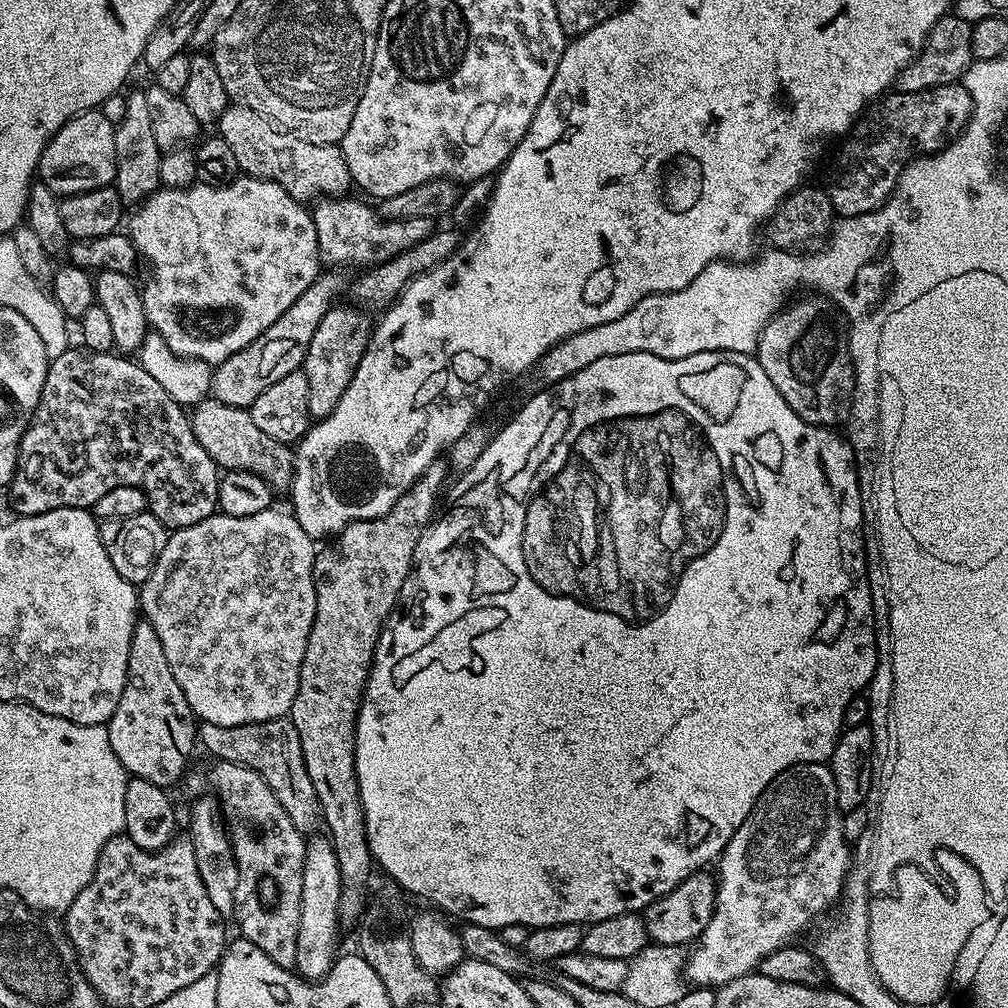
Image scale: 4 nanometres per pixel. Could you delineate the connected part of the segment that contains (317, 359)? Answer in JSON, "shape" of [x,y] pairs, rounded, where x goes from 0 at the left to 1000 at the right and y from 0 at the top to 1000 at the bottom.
{"shape":[[[331,304],[315,319],[315,327],[312,327],[312,335],[308,335],[308,347],[304,347],[304,355],[300,367],[304,371],[304,379],[308,382],[308,414],[320,415],[335,403],[335,395],[343,391],[343,383],[351,375],[351,367],[355,367],[355,359],[359,359],[359,351],[363,351],[365,337],[369,333],[371,317],[360,306]]]}

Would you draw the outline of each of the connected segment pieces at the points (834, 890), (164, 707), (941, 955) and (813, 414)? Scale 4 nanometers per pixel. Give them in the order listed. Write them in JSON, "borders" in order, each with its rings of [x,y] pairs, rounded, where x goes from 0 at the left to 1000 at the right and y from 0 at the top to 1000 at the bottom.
{"borders":[[[[820,757],[790,758],[767,772],[764,780],[760,780],[760,784],[754,789],[752,796],[744,804],[740,815],[736,815],[736,819],[732,819],[728,831],[724,831],[724,835],[712,850],[714,865],[712,864],[710,869],[710,898],[708,899],[708,907],[704,911],[704,919],[700,919],[700,923],[696,926],[694,932],[689,934],[688,939],[686,941],[688,944],[684,943],[682,945],[679,954],[679,968],[684,977],[710,982],[713,981],[715,976],[728,974],[728,970],[747,967],[753,961],[756,950],[760,950],[760,946],[768,946],[768,942],[783,939],[789,934],[786,933],[789,929],[796,928],[805,919],[806,912],[809,909],[815,908],[820,901],[828,902],[832,898],[837,884],[837,873],[841,870],[842,857],[845,854],[843,834],[835,827],[836,814],[837,812],[831,800],[829,774],[825,771],[825,763]]],[[[136,614],[133,621],[125,681],[121,692],[117,692],[117,704],[113,704],[105,721],[109,740],[128,771],[153,776],[153,780],[164,784],[178,776],[190,745],[196,742],[196,715],[185,696],[185,688],[181,688],[181,681],[173,673],[169,657],[165,657],[157,628],[145,614]]],[[[899,865],[892,870],[893,889],[889,893],[866,892],[861,898],[861,945],[865,963],[873,970],[873,976],[888,992],[894,992],[899,998],[905,996],[929,996],[935,986],[937,968],[940,957],[948,947],[948,940],[960,928],[961,921],[972,914],[972,893],[952,893],[952,897],[964,897],[964,901],[952,901],[952,897],[942,895],[943,888],[932,881],[918,865]]],[[[806,292],[803,295],[803,298],[794,298],[791,302],[783,301],[766,314],[766,318],[756,327],[748,352],[753,357],[756,367],[760,367],[760,375],[764,375],[764,379],[768,379],[772,391],[776,391],[776,395],[780,395],[784,407],[788,407],[788,411],[792,411],[792,415],[796,415],[801,421],[812,421],[815,425],[828,426],[830,423],[833,423],[829,421],[840,422],[842,420],[845,412],[845,392],[849,386],[849,364],[845,361],[845,352],[841,346],[841,327],[843,322],[836,309],[830,306],[824,298],[813,292]]]]}

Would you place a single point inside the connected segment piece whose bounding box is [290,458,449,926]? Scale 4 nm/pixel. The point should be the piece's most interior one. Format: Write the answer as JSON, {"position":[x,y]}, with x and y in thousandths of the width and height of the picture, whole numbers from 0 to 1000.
{"position":[354,574]}

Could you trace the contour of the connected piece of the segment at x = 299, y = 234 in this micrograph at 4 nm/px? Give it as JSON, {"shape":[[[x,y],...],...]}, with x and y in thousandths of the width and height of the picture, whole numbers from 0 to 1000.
{"shape":[[[239,173],[229,183],[213,184],[195,181],[189,187],[160,186],[132,210],[135,211],[128,218],[126,215],[125,218],[125,233],[131,237],[131,243],[134,244],[138,257],[142,261],[143,258],[147,261],[147,270],[151,273],[144,282],[141,282],[147,324],[161,335],[165,335],[165,343],[169,343],[169,347],[173,347],[173,351],[183,353],[187,357],[199,357],[211,363],[224,359],[224,355],[228,355],[228,351],[236,351],[236,347],[248,343],[248,339],[252,339],[264,327],[268,327],[268,323],[272,323],[272,319],[276,319],[276,315],[280,315],[280,312],[284,312],[284,308],[288,308],[288,304],[292,304],[292,300],[296,300],[296,292],[300,292],[300,288],[304,288],[304,284],[313,280],[313,275],[319,269],[315,232],[312,228],[309,209],[299,199],[284,192],[284,188],[280,188],[280,185],[255,175]]]}

